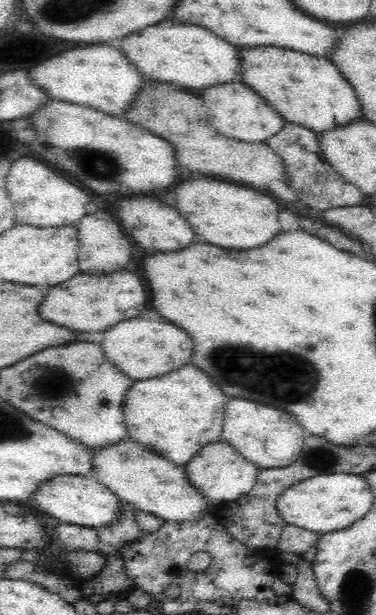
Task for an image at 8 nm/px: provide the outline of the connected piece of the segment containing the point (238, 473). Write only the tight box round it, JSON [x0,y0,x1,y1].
[184,443,259,505]

